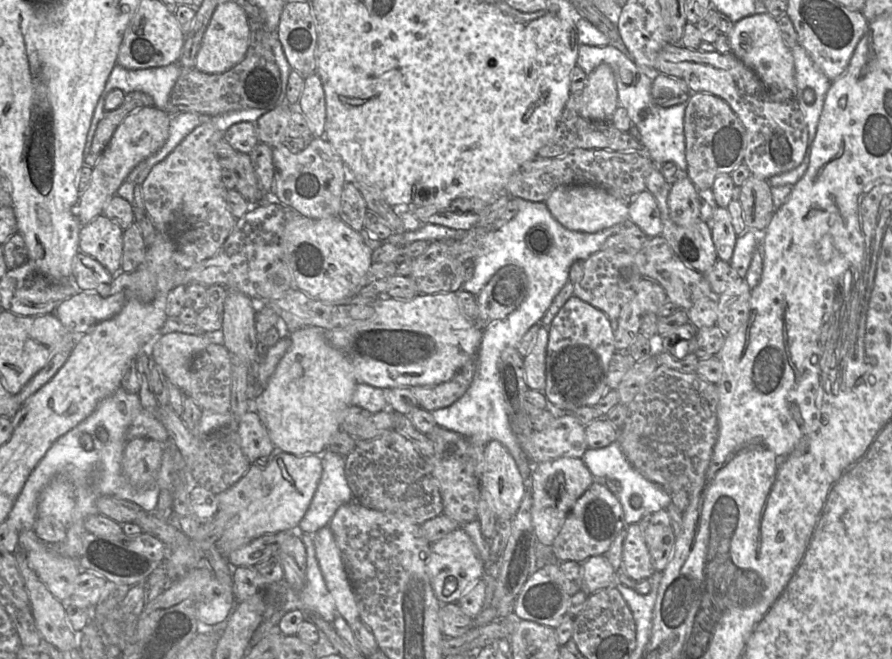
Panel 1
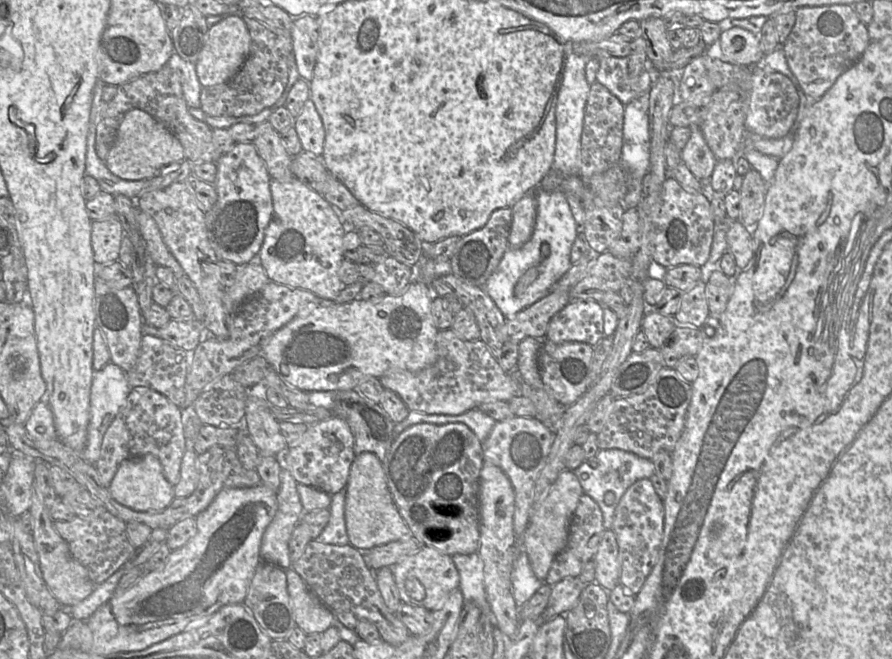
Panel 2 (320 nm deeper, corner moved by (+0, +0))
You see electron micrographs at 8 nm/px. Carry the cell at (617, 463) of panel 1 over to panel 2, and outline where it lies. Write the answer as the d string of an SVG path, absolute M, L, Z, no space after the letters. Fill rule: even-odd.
M599 449L595 457L598 460L598 467L596 469L591 468L588 461L585 460L573 472L584 494L590 496L600 507L604 528L611 529L615 509L627 488L639 479L649 479L655 474L655 467L652 460L620 449ZM607 492L613 492L615 495L615 501L611 505L607 505L604 501L604 496Z

